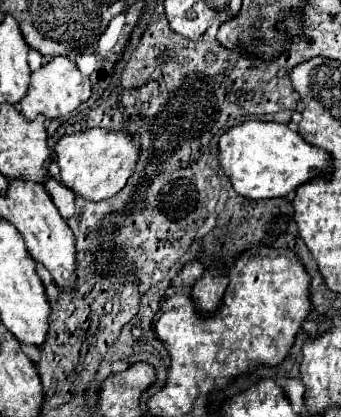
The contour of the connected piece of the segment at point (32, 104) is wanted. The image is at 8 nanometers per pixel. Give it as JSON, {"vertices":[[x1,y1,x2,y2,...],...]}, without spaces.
{"vertices":[[56,56,30,74,28,94,20,100,18,108,28,120,34,120,38,114,58,118,76,110,88,98,90,98,90,80,78,70,78,66,72,60,68,60,66,56]]}

